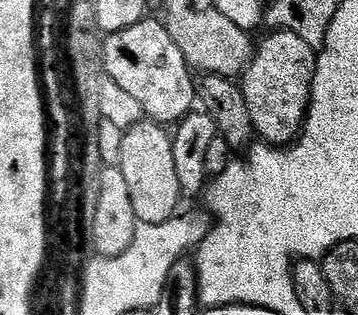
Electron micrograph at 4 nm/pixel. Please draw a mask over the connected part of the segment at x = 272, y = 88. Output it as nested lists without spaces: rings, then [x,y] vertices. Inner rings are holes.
[[[280,30],[268,33],[265,41],[260,41],[253,57],[253,63],[243,73],[243,87],[247,98],[247,110],[251,110],[254,133],[264,143],[274,146],[288,146],[301,135],[305,127],[305,116],[309,113],[309,101],[313,98],[313,79],[317,73],[318,53],[310,44],[303,42],[299,34]]]

